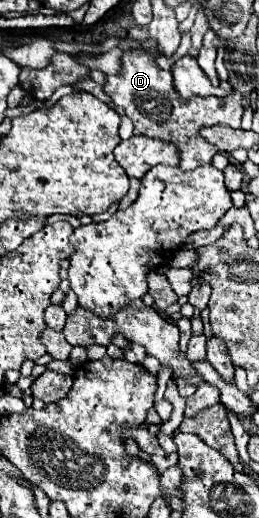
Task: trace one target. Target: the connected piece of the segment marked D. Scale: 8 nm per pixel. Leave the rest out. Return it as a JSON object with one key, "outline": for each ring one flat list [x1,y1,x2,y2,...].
{"outline":[[125,53,121,55,121,69,115,75,105,77,103,91,113,99,115,107,121,107,123,113,133,121,133,135,145,135,153,139,163,139,175,143,181,155,179,167,185,171,197,169,201,165,211,163,217,147,211,147,201,135,199,129,207,125,229,125,241,127,241,95,231,91,225,97,197,97,197,99,181,99,173,87,171,71,163,71,151,55]]}

